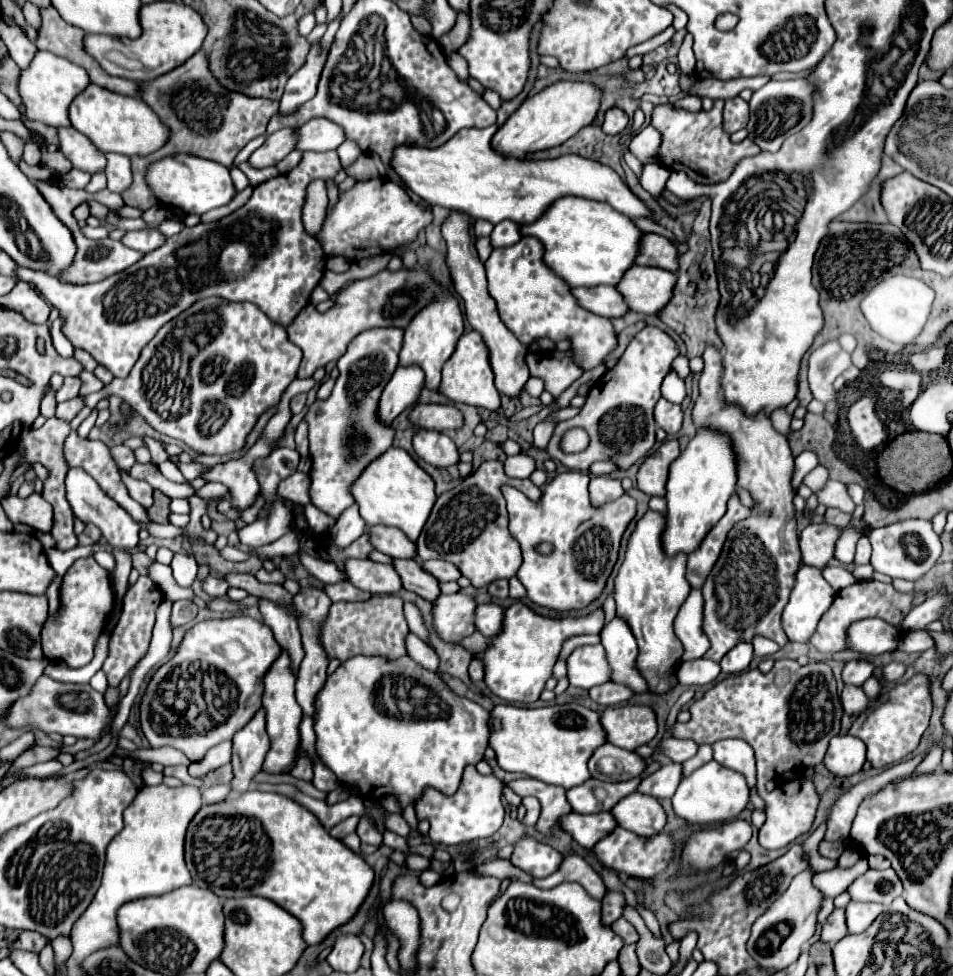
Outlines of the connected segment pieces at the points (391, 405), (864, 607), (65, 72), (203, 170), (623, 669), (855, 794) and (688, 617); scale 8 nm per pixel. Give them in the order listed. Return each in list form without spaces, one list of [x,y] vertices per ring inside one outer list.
[[[398,365],[390,383],[380,397],[378,415],[384,421],[394,421],[406,407],[416,405],[420,391],[424,389],[424,371],[418,365]]]
[[[860,581],[856,585],[850,585],[842,591],[838,591],[834,605],[830,607],[830,611],[826,613],[826,617],[822,617],[822,621],[818,623],[814,635],[810,637],[810,645],[814,645],[820,653],[842,653],[848,651],[848,643],[846,643],[846,631],[852,623],[868,619],[868,617],[880,617],[884,621],[890,621],[893,625],[900,628],[902,617],[918,605],[918,601],[924,601],[926,593],[922,591],[912,591],[912,593],[898,593],[892,585],[880,583],[880,581]]]
[[[38,51],[34,61],[30,63],[30,67],[26,71],[22,71],[20,75],[20,95],[22,101],[26,105],[28,117],[42,121],[50,127],[72,127],[70,125],[70,117],[68,117],[68,109],[70,103],[90,85],[90,77],[86,73],[86,69],[70,63],[68,59],[62,59],[54,53],[46,53],[46,51]]]
[[[172,155],[162,159],[160,163],[154,163],[148,169],[146,181],[154,189],[162,205],[176,207],[182,209],[184,213],[194,213],[194,215],[204,215],[210,209],[228,205],[236,195],[236,187],[232,183],[228,167],[192,155]]]
[[[616,615],[610,623],[606,623],[600,637],[610,667],[614,669],[614,681],[630,685],[630,689],[634,689],[636,693],[650,691],[646,679],[642,679],[640,673],[634,673],[634,659],[638,655],[638,645],[626,619]]]
[[[914,757],[910,761],[902,761],[902,763],[886,769],[886,771],[882,771],[880,775],[870,777],[870,779],[854,785],[850,791],[846,791],[836,801],[836,805],[832,807],[832,815],[827,820],[824,839],[828,841],[843,841],[848,838],[850,835],[850,825],[852,825],[852,821],[856,817],[856,811],[858,811],[860,803],[866,797],[882,791],[888,783],[896,781],[898,777],[912,773],[920,761],[922,761],[922,757]]]
[[[692,589],[684,605],[680,607],[676,621],[674,621],[674,633],[684,647],[682,661],[698,659],[710,647],[706,641],[706,635],[702,633],[702,593],[700,589]]]

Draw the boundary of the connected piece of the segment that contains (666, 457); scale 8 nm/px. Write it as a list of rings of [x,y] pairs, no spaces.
[[[664,441],[652,455],[644,459],[638,469],[638,489],[648,495],[666,495],[668,467],[680,455],[678,441]]]

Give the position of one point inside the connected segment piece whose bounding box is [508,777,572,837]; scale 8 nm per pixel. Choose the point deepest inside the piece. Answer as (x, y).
(553, 799)

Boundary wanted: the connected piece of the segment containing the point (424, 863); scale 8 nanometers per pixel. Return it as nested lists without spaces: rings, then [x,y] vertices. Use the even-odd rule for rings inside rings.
[[[406,853],[406,867],[414,871],[424,871],[430,865],[428,857],[422,857],[418,853]]]

